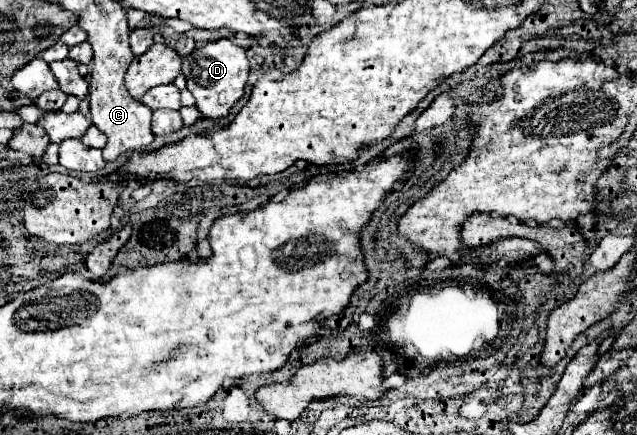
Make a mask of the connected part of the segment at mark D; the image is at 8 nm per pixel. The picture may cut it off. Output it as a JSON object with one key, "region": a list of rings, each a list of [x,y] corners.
{"region":[[[217,39],[205,43],[183,59],[183,75],[187,79],[187,89],[197,99],[197,109],[201,115],[219,119],[225,117],[233,103],[243,95],[249,75],[249,59],[245,49],[237,47],[231,39]]]}

